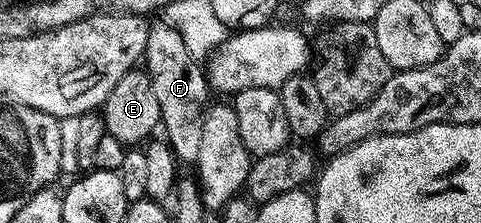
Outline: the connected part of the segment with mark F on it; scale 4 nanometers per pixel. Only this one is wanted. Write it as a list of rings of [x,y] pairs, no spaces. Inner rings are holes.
[[[166,21],[150,24],[143,59],[147,75],[153,81],[153,91],[157,93],[157,105],[161,105],[161,127],[167,130],[166,142],[175,150],[180,164],[193,165],[201,153],[201,132],[209,106],[209,84],[204,64],[189,53],[181,33]]]

